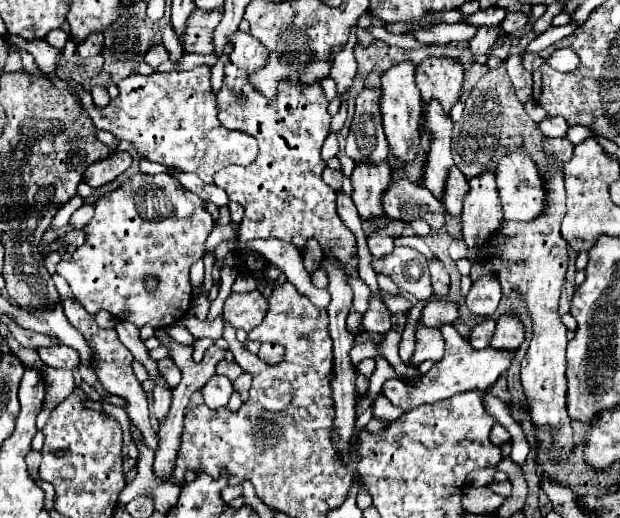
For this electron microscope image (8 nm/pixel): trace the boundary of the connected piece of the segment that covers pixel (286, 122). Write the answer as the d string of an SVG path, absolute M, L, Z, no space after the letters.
M236 31L228 37L228 43L232 45L232 53L228 57L228 63L224 65L224 85L216 95L218 121L226 129L238 129L238 131L250 133L252 137L258 139L258 145L260 145L258 159L252 165L226 167L226 169L218 171L216 179L214 179L214 183L228 193L230 201L236 201L244 207L244 219L240 223L238 239L242 243L248 243L252 239L276 237L276 239L294 243L298 249L302 249L308 239L316 239L324 249L332 249L338 259L350 261L350 253L356 247L356 237L344 225L344 221L338 217L336 193L322 179L322 171L324 171L326 163L320 157L320 147L330 133L330 119L332 119L328 113L328 101L322 93L322 87L318 83L312 87L280 83L278 97L274 101L268 101L258 91L248 87L248 81L246 81L248 71L256 71L254 67L262 67L262 63L268 61L268 55L266 55L264 47L260 47L260 41L248 33Z

